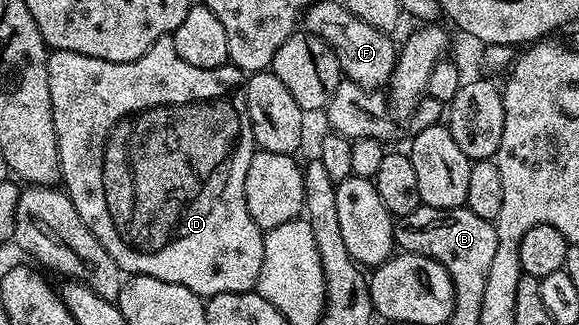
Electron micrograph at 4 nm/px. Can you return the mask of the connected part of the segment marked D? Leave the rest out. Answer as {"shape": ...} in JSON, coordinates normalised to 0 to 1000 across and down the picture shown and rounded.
{"shape":[[[288,114],[268,123],[252,166],[225,191],[187,191],[143,172],[136,160],[90,157],[81,197],[81,258],[88,258],[88,345],[105,495],[102,548],[107,563],[112,557],[109,582],[123,628],[130,628],[130,652],[143,665],[143,689],[150,689],[171,751],[192,775],[192,800],[206,812],[209,834],[223,849],[245,843],[306,868],[316,886],[330,886],[330,898],[345,905],[354,923],[385,898],[427,898],[442,883],[447,825],[454,825],[458,720],[444,698],[440,677],[434,677],[434,652],[427,652],[423,569],[440,440],[434,369],[427,357],[420,218],[413,206],[390,197],[370,215],[337,209],[337,197],[323,197],[323,185],[302,160],[297,114]]]}

